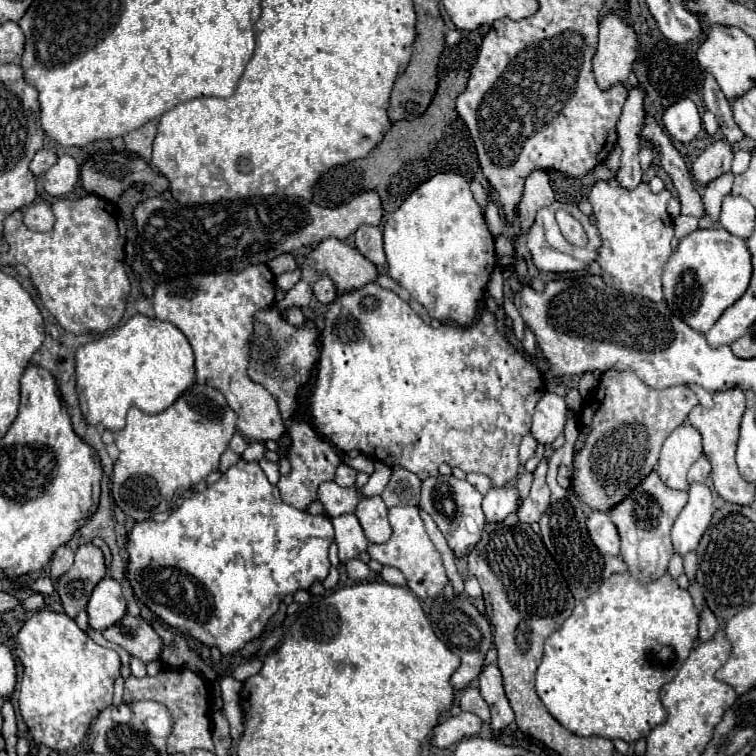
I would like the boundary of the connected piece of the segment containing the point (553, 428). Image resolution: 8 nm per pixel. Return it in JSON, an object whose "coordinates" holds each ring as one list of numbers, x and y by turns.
{"coordinates":[[547,391,535,407,531,433,539,443,553,443,563,433,567,421,567,403,561,395]]}

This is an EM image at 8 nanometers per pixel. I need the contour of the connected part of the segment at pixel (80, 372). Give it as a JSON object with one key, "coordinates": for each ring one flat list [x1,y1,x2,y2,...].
{"coordinates":[[135,315,125,325,75,351,81,413,89,425,103,425,117,433,125,427,129,407,139,407,147,415,157,415,173,405,195,379,193,363,193,349,187,337,173,323]]}

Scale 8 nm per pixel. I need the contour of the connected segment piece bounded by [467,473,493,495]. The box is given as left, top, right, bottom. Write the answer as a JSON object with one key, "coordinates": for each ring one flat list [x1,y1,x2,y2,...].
{"coordinates":[[469,473,469,475,467,475,467,481,469,481,469,483,475,483,475,487,477,487,483,495,493,487,493,485,491,485,491,479,487,479,487,475,481,475,481,473,479,473,479,475,477,475,477,473]]}

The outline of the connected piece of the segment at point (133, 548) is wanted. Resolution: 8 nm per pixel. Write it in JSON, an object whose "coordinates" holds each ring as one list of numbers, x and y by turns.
{"coordinates":[[239,459,239,463,231,465,219,481,215,481,213,485,209,485,205,491,199,491,195,493,193,497,185,499,183,505,171,513,171,517,163,523,157,523,153,519,147,519,147,521,141,521,141,523,135,523,133,529,129,531,127,535,127,581,129,585,133,587,135,591,135,597,145,605,149,607,159,619,163,619,169,627,177,629,179,633,187,633,191,635,193,639,209,645,209,647,217,647,223,655,231,655,235,651,239,651,245,643,257,639,267,621,277,613,279,609,279,603,283,601,283,597,287,593,295,593,299,589,309,589,311,583,315,581,323,581,327,575,329,575,329,557,327,557,327,551,329,551,329,545,333,543,333,525,331,525,331,517,327,515,311,515,309,511,299,511,287,503,281,501,279,497,279,489,275,485,271,485,263,473,263,469,259,467,257,461,243,461]]}

